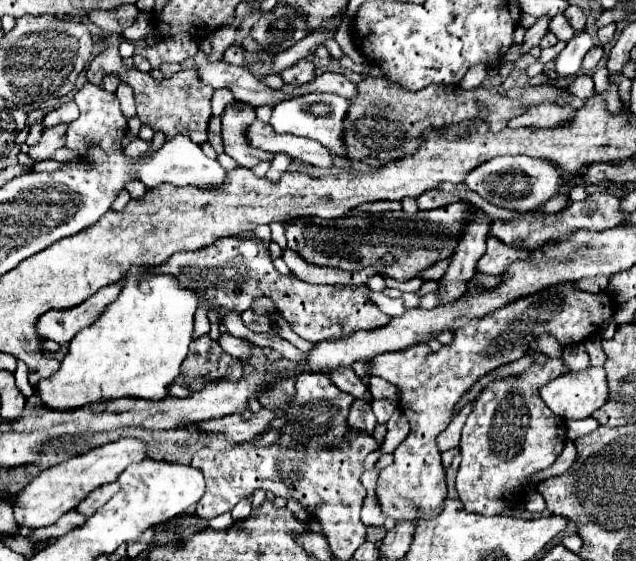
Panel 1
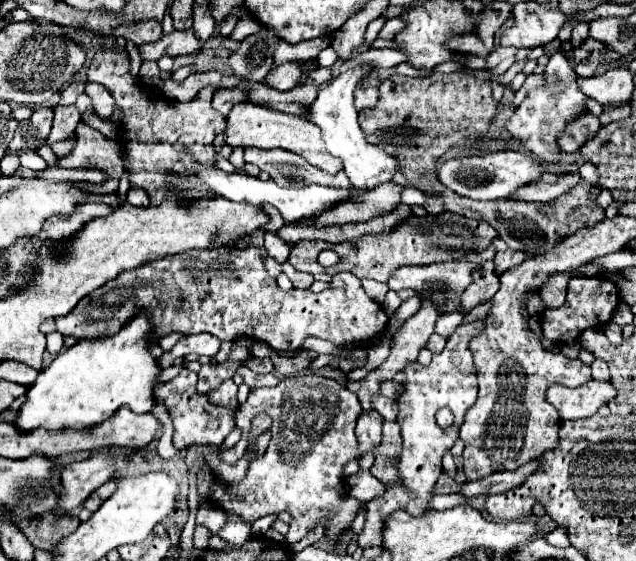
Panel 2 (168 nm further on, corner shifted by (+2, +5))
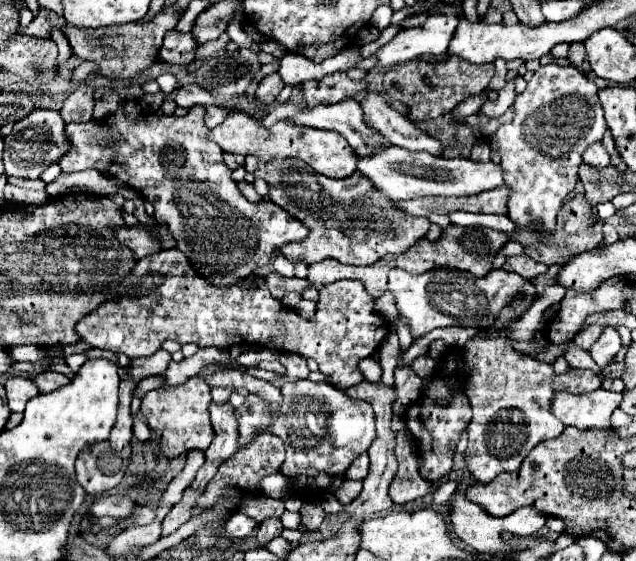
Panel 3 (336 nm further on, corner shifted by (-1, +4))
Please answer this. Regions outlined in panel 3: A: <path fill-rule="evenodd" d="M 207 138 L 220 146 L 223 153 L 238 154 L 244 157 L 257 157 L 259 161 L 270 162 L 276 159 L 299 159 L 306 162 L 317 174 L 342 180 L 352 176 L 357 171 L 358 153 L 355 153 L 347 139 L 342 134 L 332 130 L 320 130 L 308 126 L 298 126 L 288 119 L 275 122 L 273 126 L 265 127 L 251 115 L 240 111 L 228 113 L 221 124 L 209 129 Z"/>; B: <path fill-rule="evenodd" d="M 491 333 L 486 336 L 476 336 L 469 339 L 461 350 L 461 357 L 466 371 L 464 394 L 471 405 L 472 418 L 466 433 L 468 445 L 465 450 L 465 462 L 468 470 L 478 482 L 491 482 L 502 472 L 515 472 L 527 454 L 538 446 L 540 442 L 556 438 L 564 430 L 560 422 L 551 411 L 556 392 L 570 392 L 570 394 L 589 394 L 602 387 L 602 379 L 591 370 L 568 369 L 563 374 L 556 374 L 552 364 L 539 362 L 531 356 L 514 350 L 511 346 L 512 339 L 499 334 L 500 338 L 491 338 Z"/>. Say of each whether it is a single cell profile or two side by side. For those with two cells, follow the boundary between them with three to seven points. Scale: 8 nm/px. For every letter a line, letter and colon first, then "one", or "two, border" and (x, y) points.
A: one
B: one

